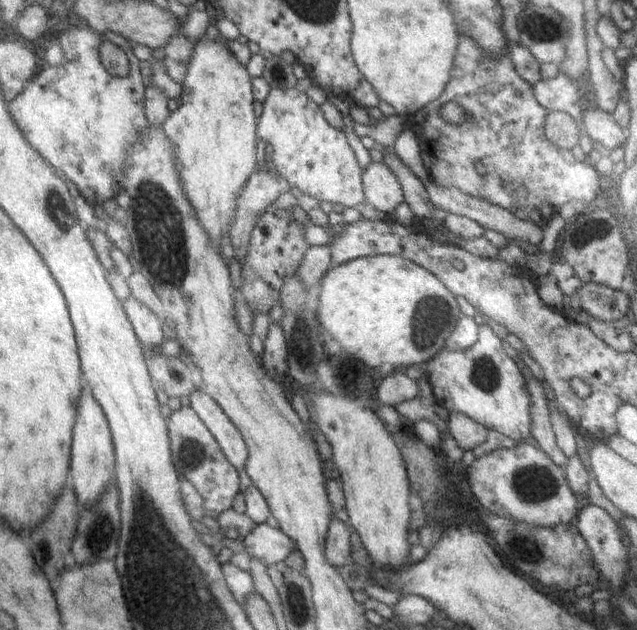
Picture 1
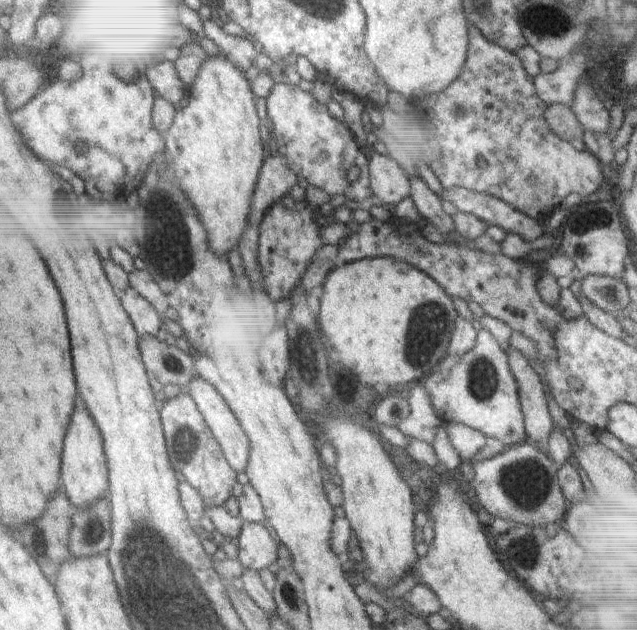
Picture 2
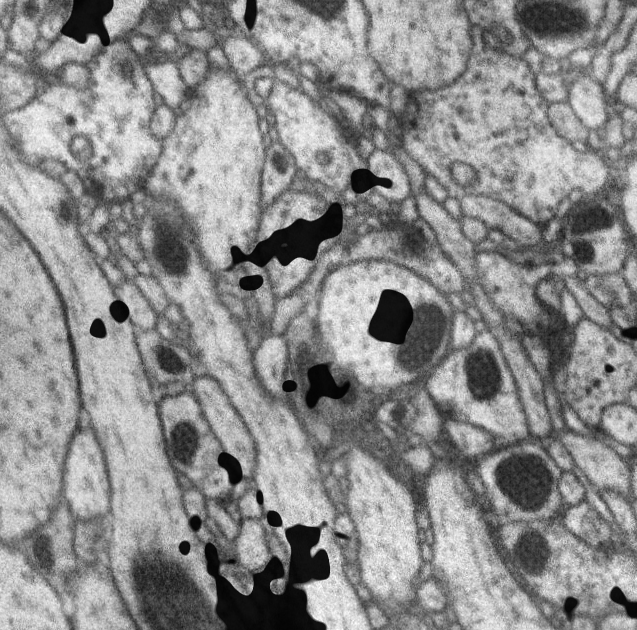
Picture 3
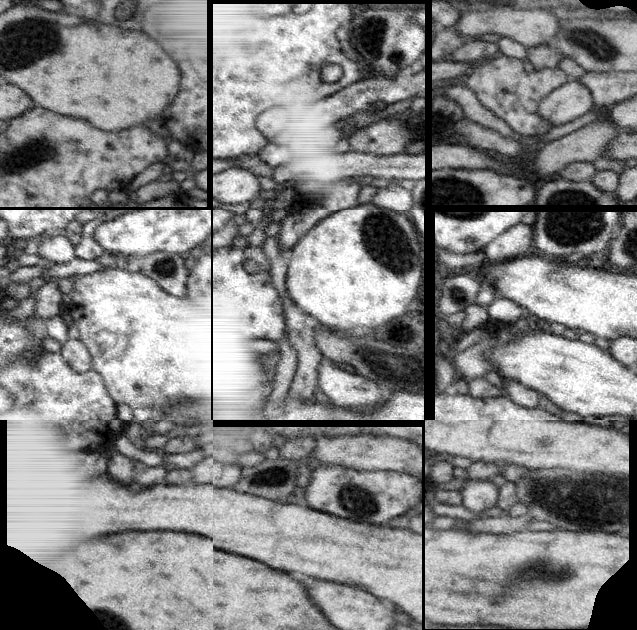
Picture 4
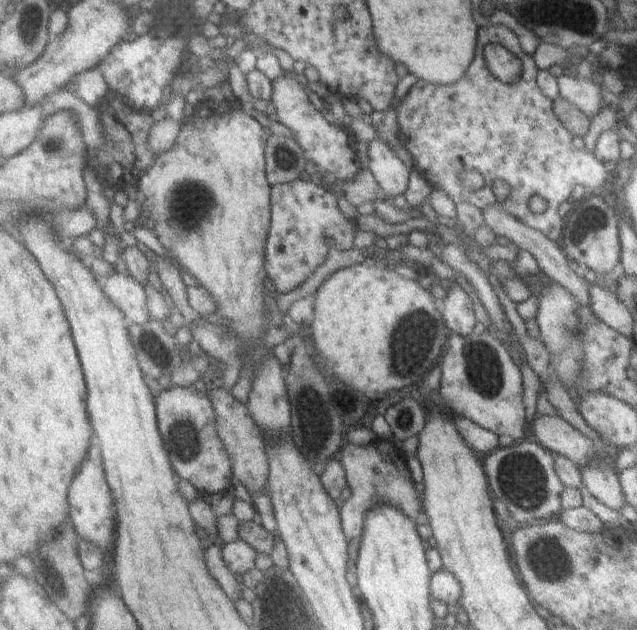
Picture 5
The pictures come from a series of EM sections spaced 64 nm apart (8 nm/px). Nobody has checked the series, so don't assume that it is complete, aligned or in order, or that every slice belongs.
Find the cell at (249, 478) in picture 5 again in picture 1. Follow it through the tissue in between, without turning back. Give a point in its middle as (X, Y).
(204, 405)

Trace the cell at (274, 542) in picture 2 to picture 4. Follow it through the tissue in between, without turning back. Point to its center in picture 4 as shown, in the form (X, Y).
(479, 495)

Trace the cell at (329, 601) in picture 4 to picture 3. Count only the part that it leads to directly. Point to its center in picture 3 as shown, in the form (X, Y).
(87, 489)

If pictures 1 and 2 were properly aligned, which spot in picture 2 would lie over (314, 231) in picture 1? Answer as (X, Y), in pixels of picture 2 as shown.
(319, 227)

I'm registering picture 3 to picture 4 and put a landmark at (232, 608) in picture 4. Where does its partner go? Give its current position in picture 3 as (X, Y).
(29, 386)

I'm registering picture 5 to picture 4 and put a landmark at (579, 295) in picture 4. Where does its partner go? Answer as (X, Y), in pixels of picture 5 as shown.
(462, 521)

